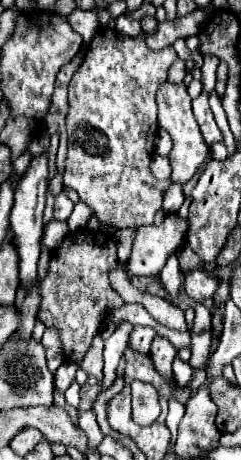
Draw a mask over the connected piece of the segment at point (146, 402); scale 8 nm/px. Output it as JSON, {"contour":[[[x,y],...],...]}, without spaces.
{"contour":[[[133,382],[133,412],[137,424],[151,424],[161,414],[157,390],[143,382]]]}

